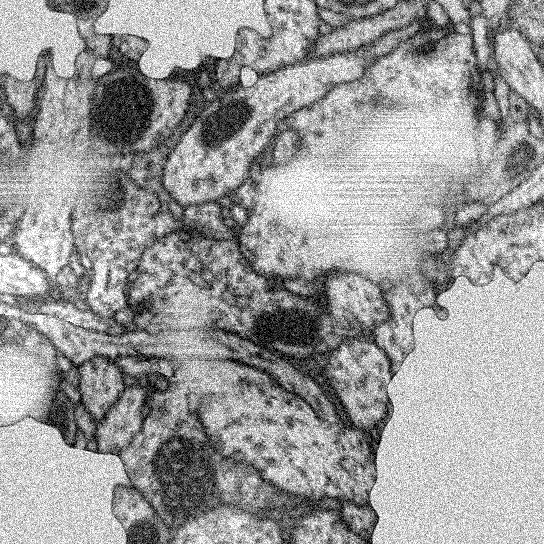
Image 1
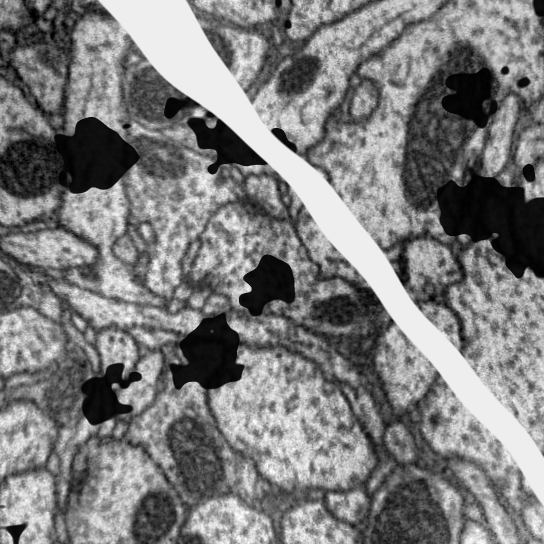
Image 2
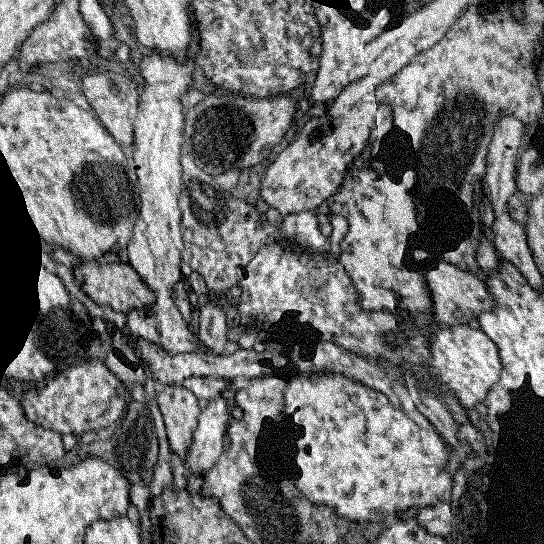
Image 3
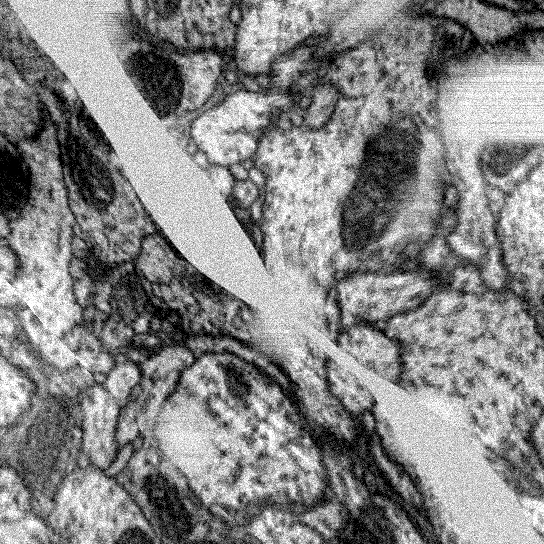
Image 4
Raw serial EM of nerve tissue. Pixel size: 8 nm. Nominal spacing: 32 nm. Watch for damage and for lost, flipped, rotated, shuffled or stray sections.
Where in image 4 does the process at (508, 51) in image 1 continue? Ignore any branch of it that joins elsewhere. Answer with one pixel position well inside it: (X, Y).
(543, 49)

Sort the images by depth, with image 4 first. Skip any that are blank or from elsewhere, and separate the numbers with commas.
4, 3, 2, 1

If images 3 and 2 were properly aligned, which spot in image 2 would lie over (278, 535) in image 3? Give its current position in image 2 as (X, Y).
(201, 479)

